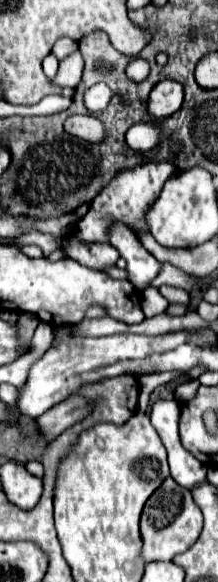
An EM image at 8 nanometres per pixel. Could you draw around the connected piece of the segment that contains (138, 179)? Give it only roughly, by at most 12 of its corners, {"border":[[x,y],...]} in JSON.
{"border":[[173,163],[121,171],[71,229],[81,243],[109,243],[113,223],[149,233],[147,209]]}

